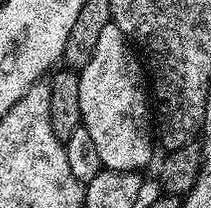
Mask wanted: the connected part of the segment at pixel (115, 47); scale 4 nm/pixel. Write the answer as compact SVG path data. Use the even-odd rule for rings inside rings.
M111 23L102 29L98 38L98 46L94 46L94 54L90 54L90 62L79 69L78 106L80 107L80 123L90 134L94 146L98 150L98 158L104 168L122 170L123 172L140 172L152 160L152 144L154 148L154 112L150 107L150 92L142 75L142 64L124 31Z

